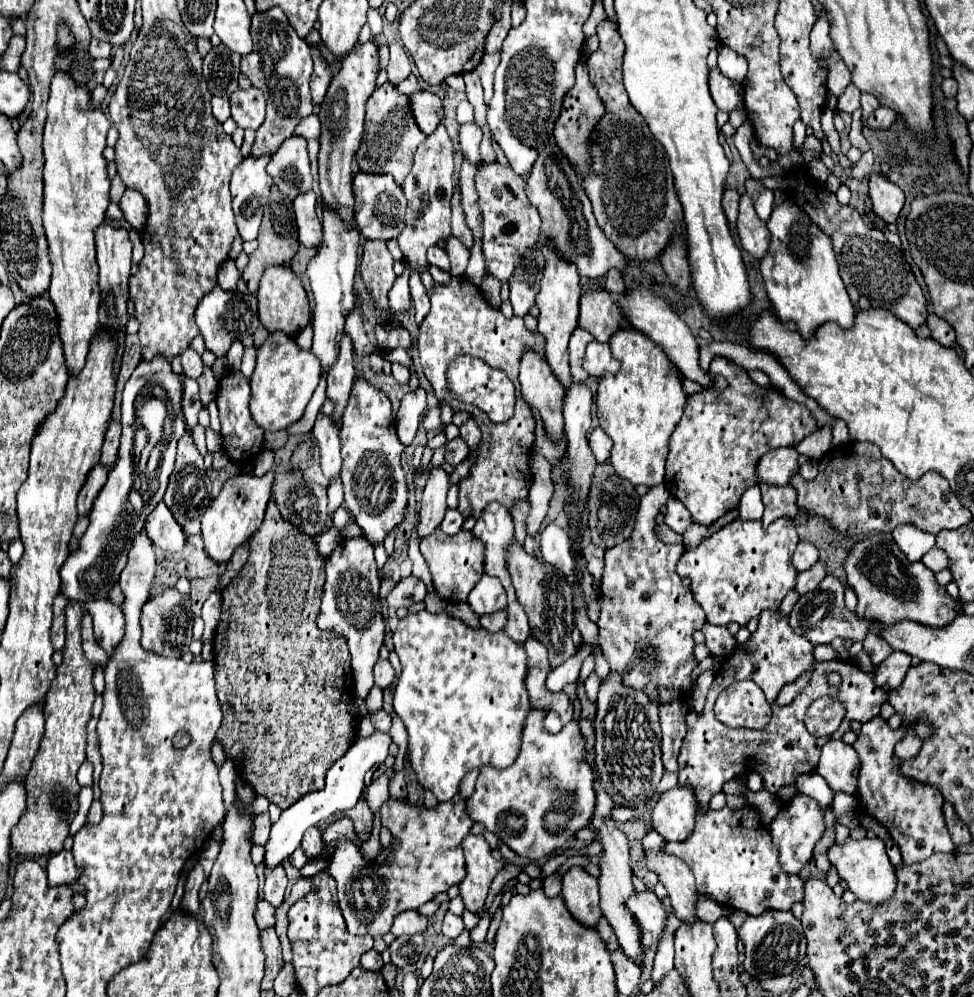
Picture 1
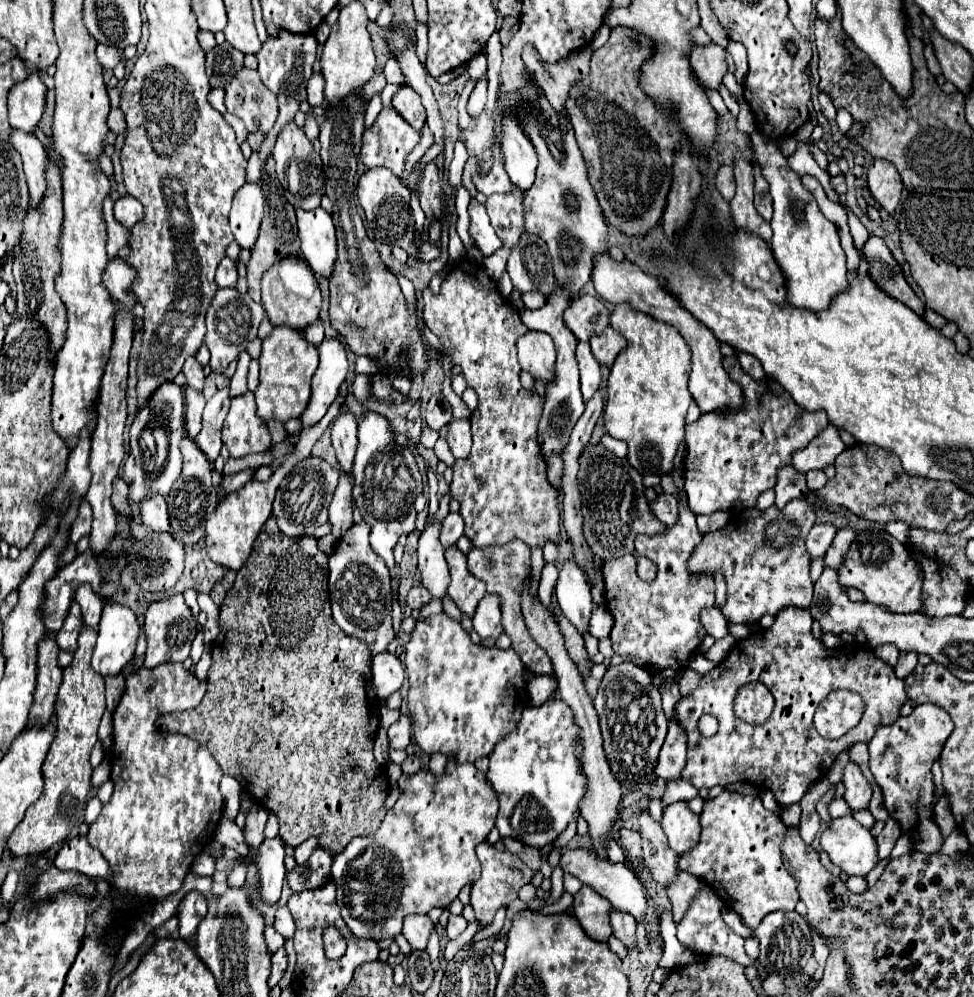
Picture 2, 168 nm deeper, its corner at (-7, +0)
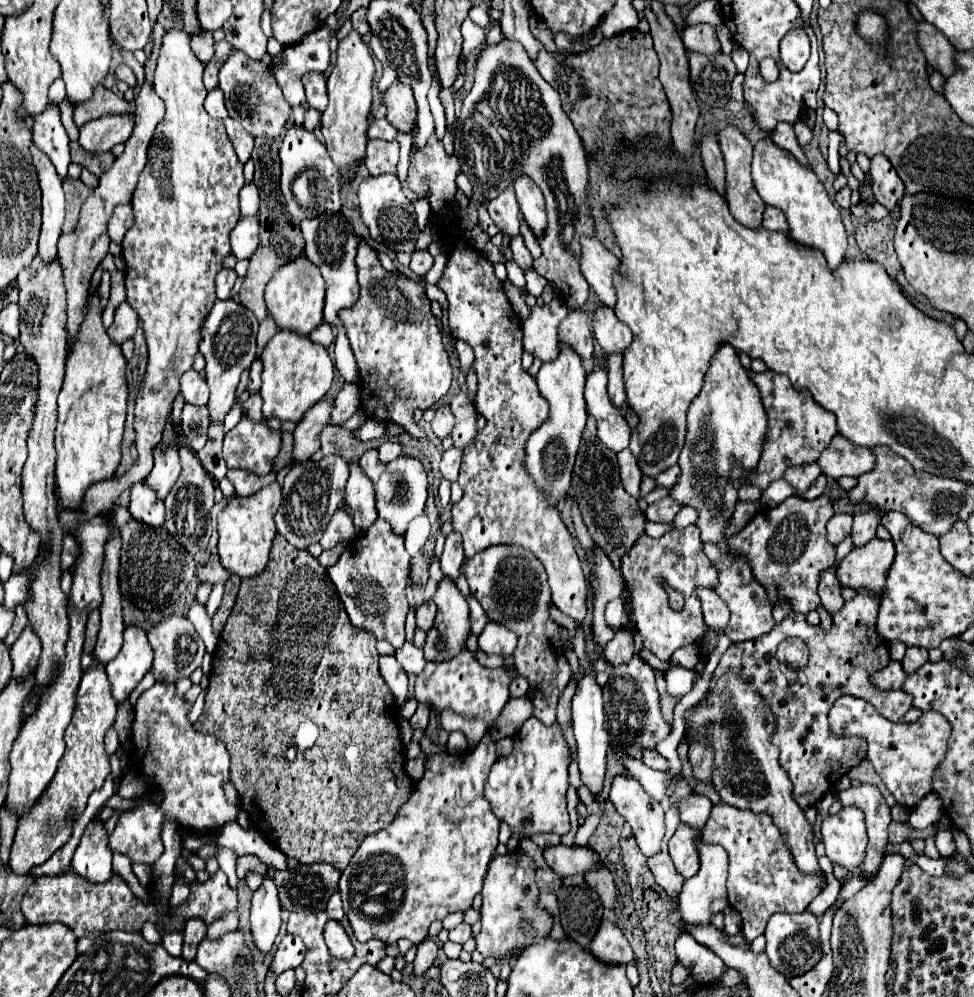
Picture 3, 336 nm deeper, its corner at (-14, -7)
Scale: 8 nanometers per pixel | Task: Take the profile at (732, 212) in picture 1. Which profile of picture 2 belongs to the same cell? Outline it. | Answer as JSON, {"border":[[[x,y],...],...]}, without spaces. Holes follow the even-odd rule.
{"border":[[[721,167],[719,173],[717,173],[717,179],[715,179],[715,185],[719,189],[719,193],[723,195],[725,201],[731,201],[735,197],[735,177],[733,177],[733,169],[731,167]]]}

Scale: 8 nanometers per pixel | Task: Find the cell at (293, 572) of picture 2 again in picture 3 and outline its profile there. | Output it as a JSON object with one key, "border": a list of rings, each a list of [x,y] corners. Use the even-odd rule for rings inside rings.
{"border":[[[276,536],[272,542],[270,562],[266,570],[260,576],[242,580],[234,610],[220,634],[220,642],[212,658],[212,672],[206,690],[204,712],[194,724],[194,730],[214,734],[218,740],[226,744],[230,754],[230,782],[240,794],[240,808],[248,814],[248,820],[256,830],[264,832],[284,856],[296,858],[300,864],[328,862],[334,868],[344,870],[350,858],[354,856],[354,852],[358,850],[362,838],[366,838],[370,832],[386,828],[394,820],[400,806],[416,790],[416,784],[410,780],[410,776],[404,770],[406,752],[398,736],[398,704],[394,702],[388,684],[378,672],[380,654],[376,650],[376,636],[372,636],[374,632],[360,630],[350,624],[338,592],[334,584],[328,580],[326,568],[320,566],[318,562],[308,562],[304,554],[306,554],[304,550],[298,550],[290,546],[282,536]],[[304,722],[312,722],[316,732],[310,730],[310,734],[306,734],[308,730],[304,730]]]}

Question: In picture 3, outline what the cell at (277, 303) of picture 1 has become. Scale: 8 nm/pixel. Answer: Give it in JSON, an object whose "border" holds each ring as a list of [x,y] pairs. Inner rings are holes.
{"border":[[[298,256],[296,260],[280,266],[274,276],[270,278],[270,282],[266,284],[264,290],[266,296],[266,306],[270,316],[274,318],[274,322],[278,324],[278,328],[288,328],[288,330],[296,330],[304,336],[308,336],[316,326],[320,326],[322,322],[322,308],[324,308],[324,280],[318,272],[318,268],[314,264],[310,264],[304,256]],[[298,272],[310,274],[310,286],[302,286],[298,282]]]}

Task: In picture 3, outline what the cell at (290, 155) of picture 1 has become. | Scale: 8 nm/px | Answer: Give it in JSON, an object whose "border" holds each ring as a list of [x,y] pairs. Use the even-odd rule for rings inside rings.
{"border":[[[292,126],[286,130],[286,136],[280,146],[280,190],[286,200],[286,208],[292,214],[296,222],[316,218],[324,212],[340,212],[340,176],[336,172],[336,166],[332,164],[332,158],[328,156],[324,144],[302,126]]]}

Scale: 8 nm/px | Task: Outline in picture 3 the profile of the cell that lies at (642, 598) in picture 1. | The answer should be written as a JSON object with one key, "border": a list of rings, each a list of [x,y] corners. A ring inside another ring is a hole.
{"border":[[[688,526],[682,530],[670,530],[660,538],[650,538],[646,534],[634,542],[634,546],[622,556],[622,574],[628,584],[628,592],[632,596],[634,620],[636,628],[644,638],[644,648],[656,654],[660,660],[668,660],[678,648],[686,644],[696,644],[700,636],[704,636],[704,618],[700,610],[700,600],[696,600],[696,586],[714,588],[718,580],[718,572],[714,564],[702,552],[700,532],[696,526]],[[664,578],[666,584],[680,590],[686,598],[684,608],[680,612],[668,606],[668,594],[658,582]]]}

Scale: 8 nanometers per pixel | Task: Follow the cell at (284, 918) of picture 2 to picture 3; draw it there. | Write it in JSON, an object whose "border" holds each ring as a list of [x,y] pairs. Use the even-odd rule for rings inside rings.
{"border":[[[286,934],[282,938],[282,942],[278,944],[278,950],[276,950],[268,970],[274,972],[274,976],[280,976],[284,970],[300,966],[302,960],[304,960],[304,944],[302,944],[302,940],[298,936]]]}

